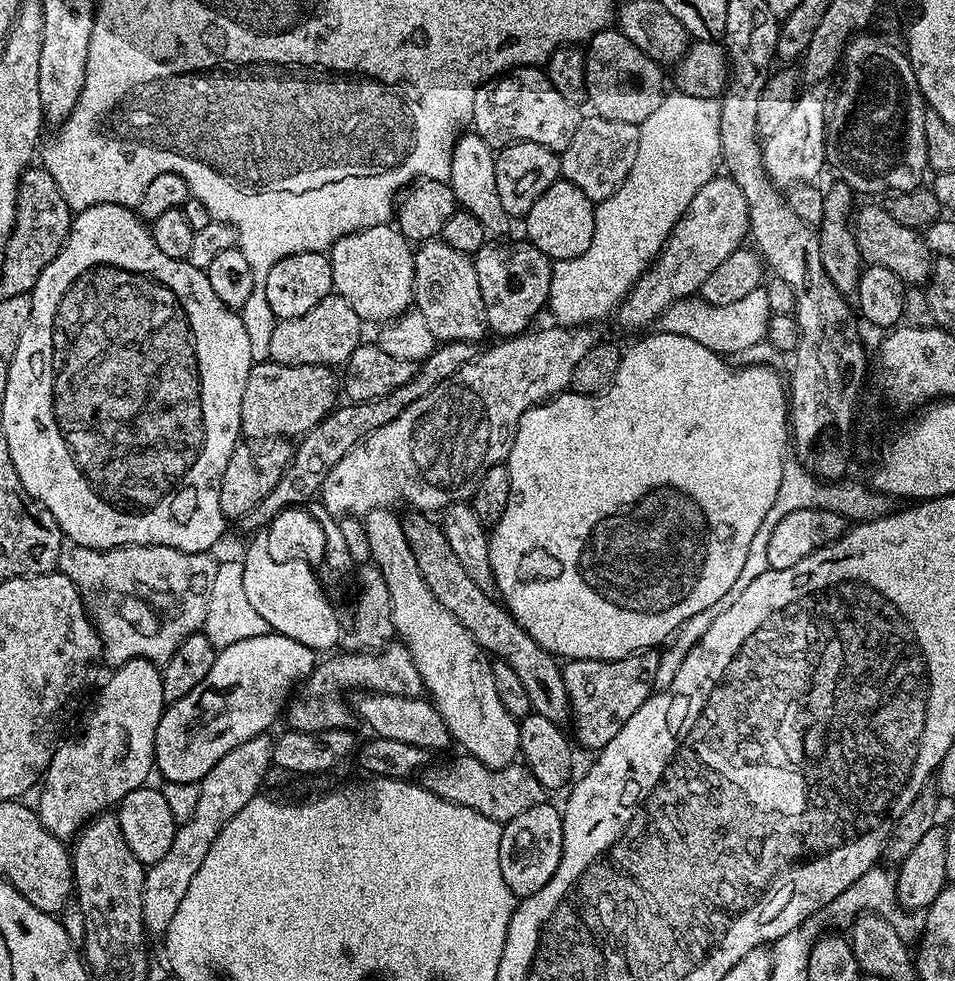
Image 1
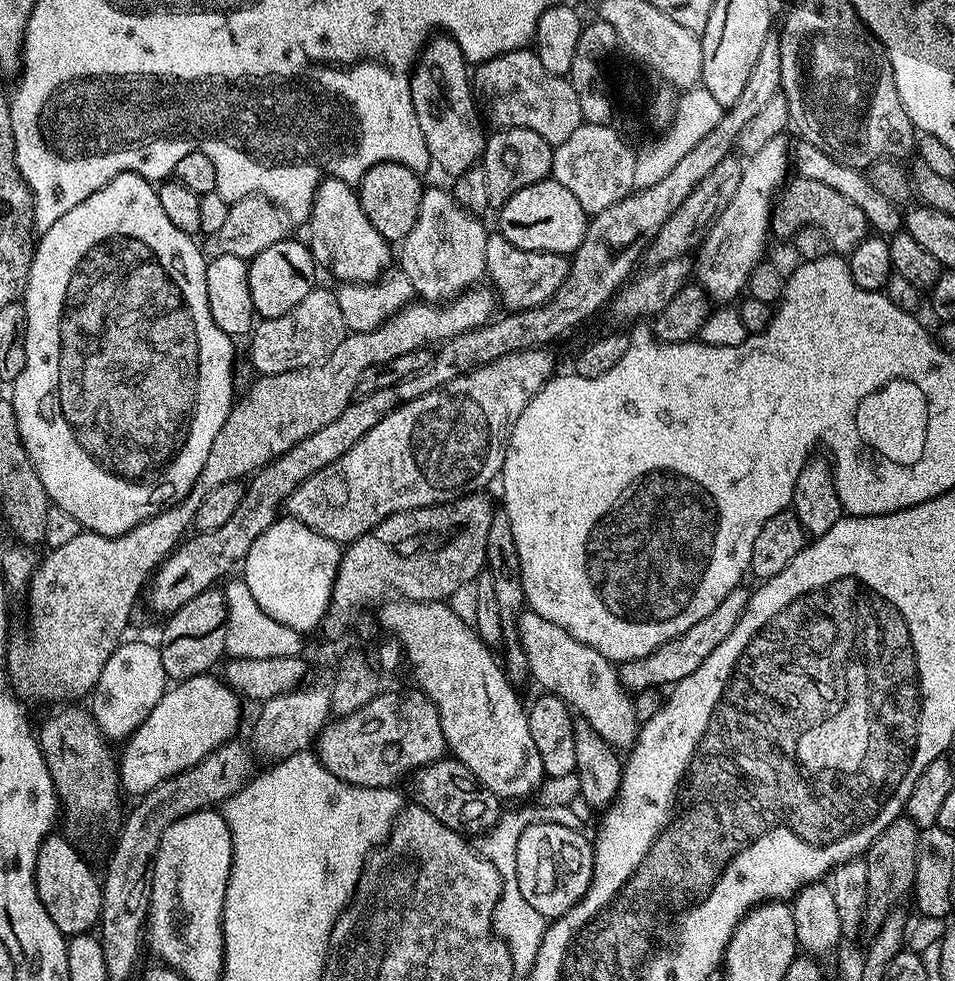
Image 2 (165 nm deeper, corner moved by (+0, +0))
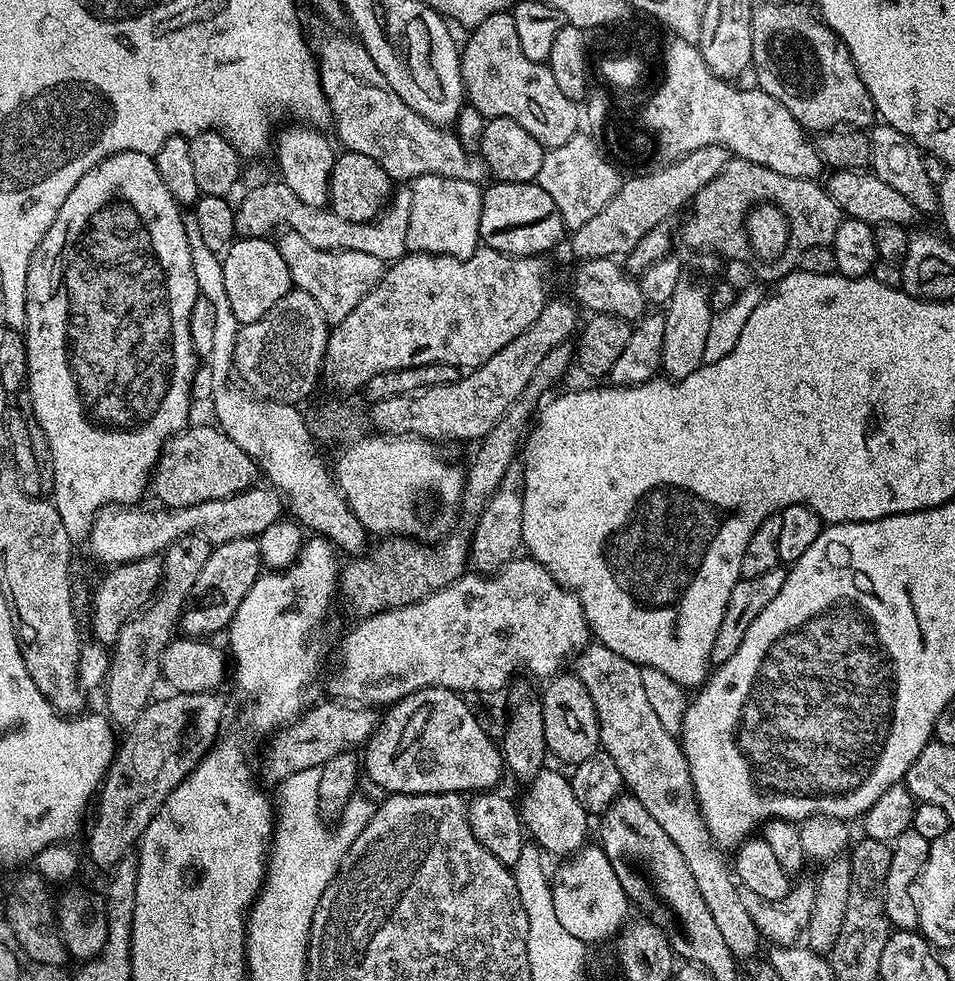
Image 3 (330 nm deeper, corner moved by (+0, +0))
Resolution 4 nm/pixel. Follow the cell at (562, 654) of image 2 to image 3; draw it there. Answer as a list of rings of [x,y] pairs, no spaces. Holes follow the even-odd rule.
[[[589,642],[581,652],[574,657],[574,675],[580,679],[582,686],[586,686],[586,694],[590,694],[590,702],[594,702],[594,710],[598,714],[598,726],[600,727],[600,746],[602,751],[614,758],[614,766],[618,766],[618,774],[622,774],[625,789],[631,795],[646,806],[646,810],[670,834],[670,842],[682,850],[682,858],[686,866],[690,868],[690,874],[694,874],[694,882],[698,882],[698,890],[714,917],[714,923],[718,931],[722,933],[722,939],[726,946],[730,946],[733,956],[743,958],[752,956],[762,945],[762,938],[756,931],[755,924],[745,913],[744,908],[737,899],[737,881],[734,879],[733,869],[724,861],[720,854],[721,849],[715,840],[708,835],[704,821],[700,819],[700,810],[696,806],[696,795],[692,793],[692,779],[688,770],[688,760],[684,756],[684,749],[680,747],[680,741],[675,735],[669,733],[662,726],[661,719],[654,714],[654,707],[650,706],[646,698],[644,686],[642,686],[641,665],[622,658],[622,654],[614,654],[605,644]]]

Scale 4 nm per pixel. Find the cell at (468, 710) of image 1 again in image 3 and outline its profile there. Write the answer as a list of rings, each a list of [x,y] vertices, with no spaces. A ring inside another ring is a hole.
[[[551,770],[540,772],[523,791],[524,801],[519,801],[518,804],[523,827],[527,835],[545,853],[553,852],[554,855],[560,856],[559,858],[567,858],[573,852],[579,852],[585,847],[587,840],[584,839],[588,836],[590,814],[584,809],[582,802],[574,798],[574,790],[565,773],[563,776],[562,773],[551,772]]]

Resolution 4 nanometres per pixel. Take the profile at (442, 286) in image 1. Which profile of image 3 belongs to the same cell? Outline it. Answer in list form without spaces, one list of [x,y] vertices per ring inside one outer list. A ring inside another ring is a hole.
[[[426,174],[411,181],[410,187],[412,189],[410,228],[406,230],[408,252],[463,258],[474,254],[477,248],[481,247],[481,185],[462,182],[458,178],[442,178]]]

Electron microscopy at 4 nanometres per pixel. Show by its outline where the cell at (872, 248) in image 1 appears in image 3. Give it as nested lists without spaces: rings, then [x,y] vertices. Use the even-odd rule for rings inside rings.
[[[729,159],[718,176],[698,190],[690,201],[692,213],[685,218],[684,225],[680,228],[680,236],[686,247],[696,248],[692,250],[711,250],[728,260],[746,262],[757,281],[781,280],[799,265],[802,250],[810,250],[810,246],[831,245],[840,225],[840,207],[834,202],[827,187],[820,185],[819,188],[818,184],[815,179],[786,177],[754,162]]]

